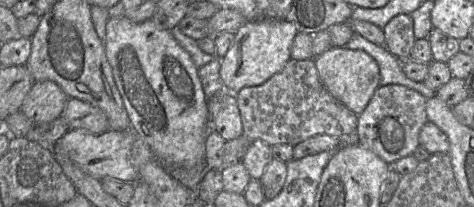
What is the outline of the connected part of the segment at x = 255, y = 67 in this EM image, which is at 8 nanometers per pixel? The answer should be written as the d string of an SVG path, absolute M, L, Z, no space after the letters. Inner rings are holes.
M262 19L247 22L235 32L235 40L221 58L220 77L227 92L237 94L241 89L259 86L280 72L291 60L291 46L298 31L295 25L287 19Z

